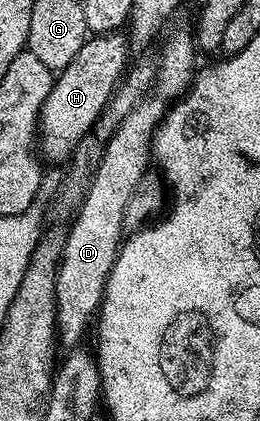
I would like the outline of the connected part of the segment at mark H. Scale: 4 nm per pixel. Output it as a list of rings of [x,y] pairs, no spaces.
[[[123,31],[89,35],[88,41],[74,54],[70,66],[59,69],[52,89],[40,111],[40,152],[45,161],[60,164],[69,159],[80,141],[95,129],[96,120],[116,91],[130,59],[130,41]]]

